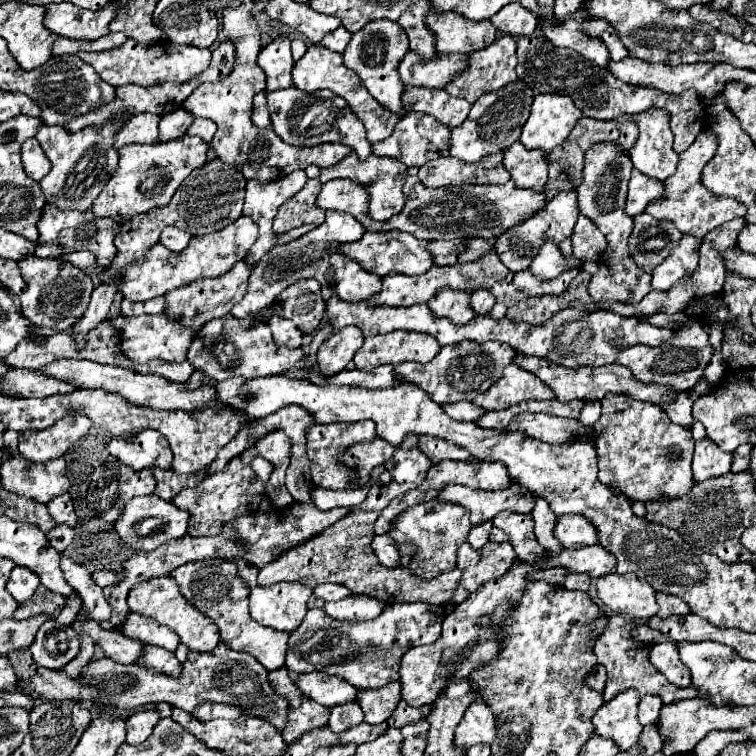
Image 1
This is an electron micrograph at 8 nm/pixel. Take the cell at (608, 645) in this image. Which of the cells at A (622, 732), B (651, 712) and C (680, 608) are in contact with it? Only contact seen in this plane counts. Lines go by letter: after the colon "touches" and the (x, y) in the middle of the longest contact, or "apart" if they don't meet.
A: touches (624, 691)
B: touches (653, 694)
C: apart

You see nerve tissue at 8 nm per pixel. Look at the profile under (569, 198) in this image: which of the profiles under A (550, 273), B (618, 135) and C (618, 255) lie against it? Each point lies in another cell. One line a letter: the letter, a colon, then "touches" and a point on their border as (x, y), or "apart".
A: touches (539, 248)
B: touches (561, 191)
C: touches (577, 201)

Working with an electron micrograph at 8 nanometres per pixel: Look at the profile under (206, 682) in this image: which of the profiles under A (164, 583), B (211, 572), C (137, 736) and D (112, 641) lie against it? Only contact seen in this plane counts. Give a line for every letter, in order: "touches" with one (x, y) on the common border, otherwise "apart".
A: touches (204, 651)
B: touches (245, 653)
C: touches (144, 706)
D: touches (117, 661)

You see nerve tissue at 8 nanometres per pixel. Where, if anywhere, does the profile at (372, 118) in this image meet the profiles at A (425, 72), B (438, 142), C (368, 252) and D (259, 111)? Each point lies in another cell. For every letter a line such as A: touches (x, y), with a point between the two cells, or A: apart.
A: apart
B: touches (391, 132)
C: apart
D: apart

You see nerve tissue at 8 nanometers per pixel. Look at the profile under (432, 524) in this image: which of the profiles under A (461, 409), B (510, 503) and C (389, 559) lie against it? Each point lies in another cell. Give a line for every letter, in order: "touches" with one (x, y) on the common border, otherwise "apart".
A: apart
B: touches (459, 505)
C: touches (395, 547)

